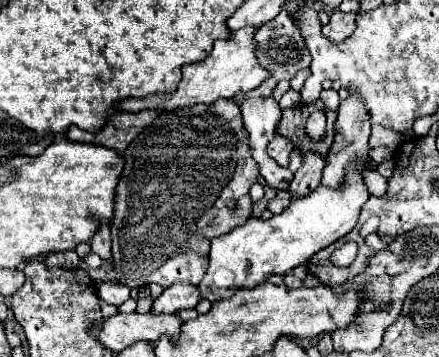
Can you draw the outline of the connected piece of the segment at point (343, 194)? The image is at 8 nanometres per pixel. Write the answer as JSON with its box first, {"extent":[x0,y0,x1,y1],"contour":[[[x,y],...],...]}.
{"extent":[198,165,370,303],"contour":[[[350,165],[346,183],[340,189],[318,187],[314,193],[310,193],[310,197],[292,201],[282,213],[270,219],[250,217],[242,227],[214,239],[210,245],[208,271],[198,285],[202,297],[214,303],[218,299],[232,297],[238,289],[252,289],[264,283],[270,275],[286,275],[294,267],[308,263],[316,251],[350,233],[358,221],[362,205],[370,197],[358,171],[358,165]]]}

